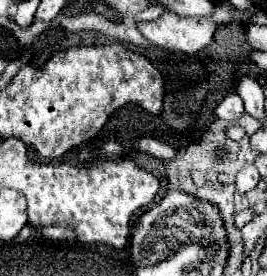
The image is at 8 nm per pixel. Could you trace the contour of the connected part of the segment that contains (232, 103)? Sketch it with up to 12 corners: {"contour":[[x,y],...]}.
{"contour":[[227,94],[217,104],[215,116],[235,120],[243,114],[237,94]]}

